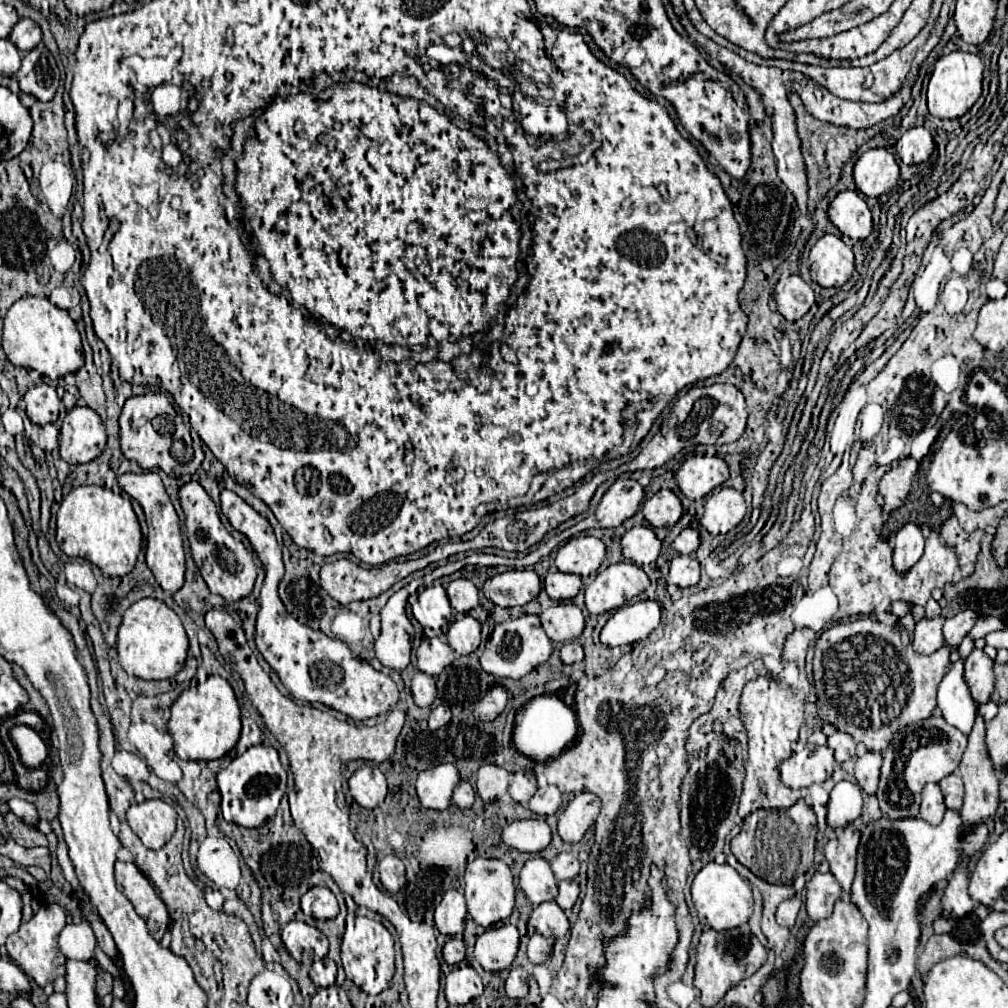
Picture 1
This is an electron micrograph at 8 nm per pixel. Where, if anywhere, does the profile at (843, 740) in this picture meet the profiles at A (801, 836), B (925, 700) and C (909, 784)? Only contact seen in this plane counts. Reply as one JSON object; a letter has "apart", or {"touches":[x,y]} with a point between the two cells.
{"A":"apart","B":{"touches":[849,735]},"C":"apart"}

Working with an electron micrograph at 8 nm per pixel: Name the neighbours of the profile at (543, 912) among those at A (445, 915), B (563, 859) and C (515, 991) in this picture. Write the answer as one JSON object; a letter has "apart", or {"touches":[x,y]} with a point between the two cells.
{"A":"apart","B":"apart","C":"apart"}

